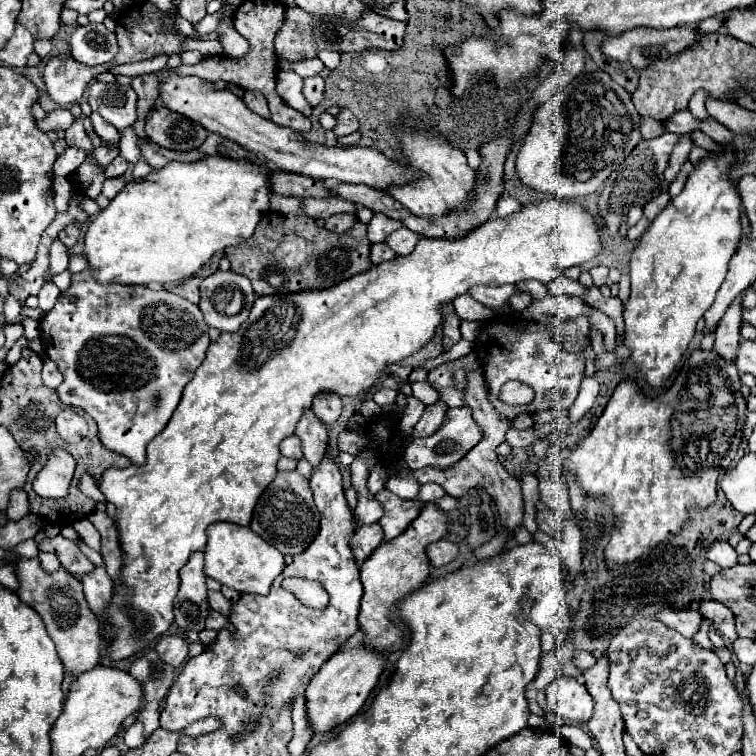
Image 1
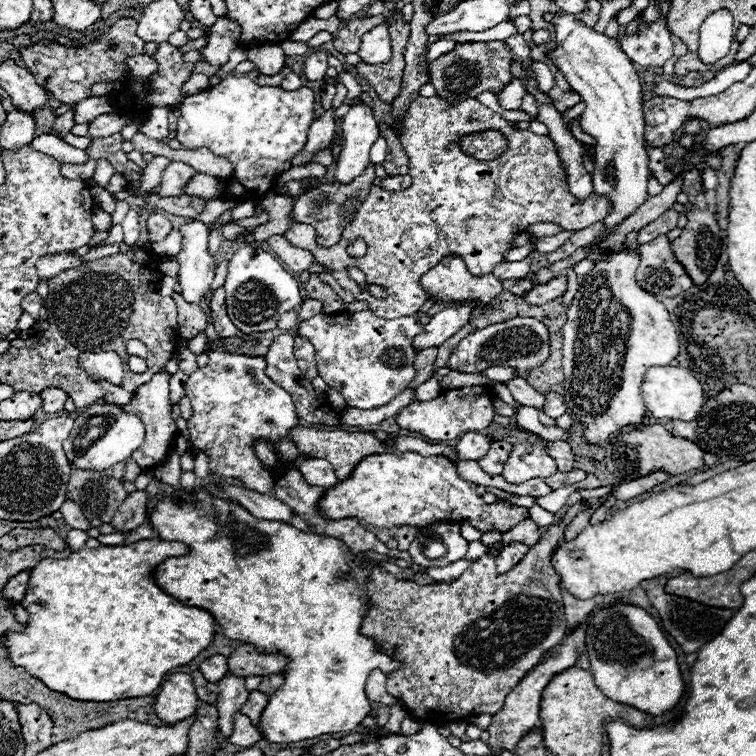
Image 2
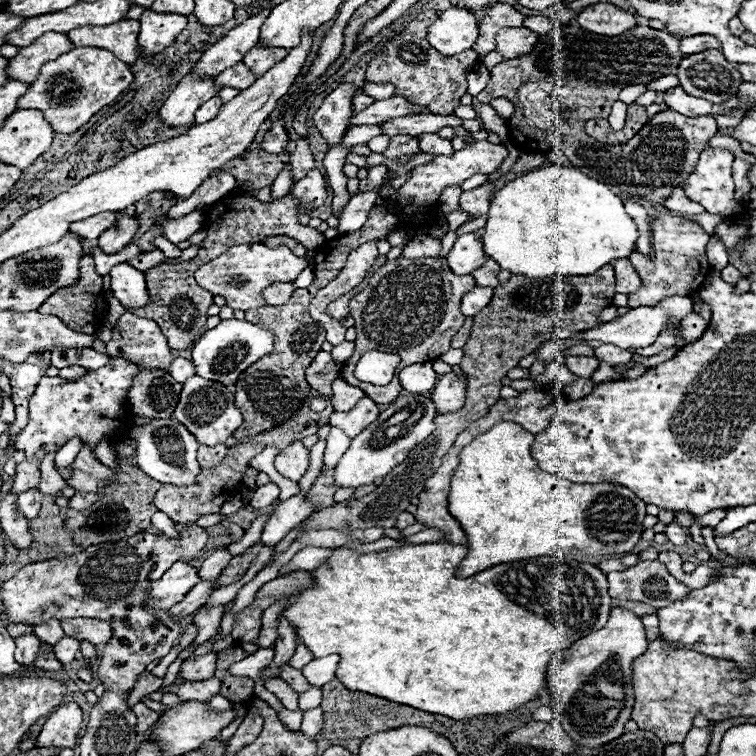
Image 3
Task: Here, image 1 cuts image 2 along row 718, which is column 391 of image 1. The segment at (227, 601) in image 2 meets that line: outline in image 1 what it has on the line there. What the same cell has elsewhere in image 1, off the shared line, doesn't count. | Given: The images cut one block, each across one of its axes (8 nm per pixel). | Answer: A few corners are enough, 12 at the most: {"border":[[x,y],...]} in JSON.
{"border":[[580,202],[332,288],[210,344],[116,506],[124,654],[174,620],[206,528],[248,526],[316,394],[360,394],[476,284],[602,254]]}

